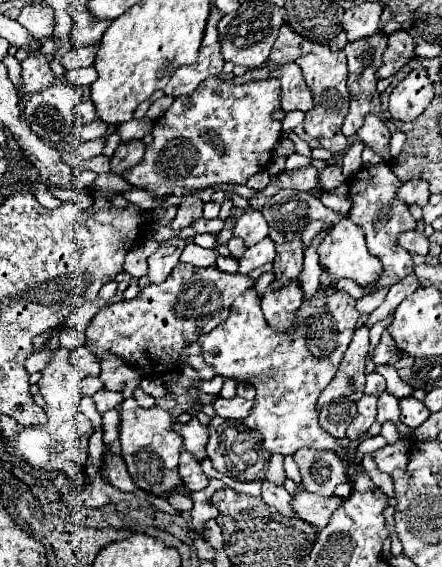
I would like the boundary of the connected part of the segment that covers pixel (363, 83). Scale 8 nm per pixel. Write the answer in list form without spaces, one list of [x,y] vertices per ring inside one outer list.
[[[373,36],[373,38],[363,38],[359,42],[349,42],[343,50],[347,54],[347,62],[349,62],[349,78],[347,78],[347,90],[351,96],[351,106],[349,106],[349,114],[343,120],[341,132],[349,138],[355,136],[357,130],[363,126],[363,118],[365,114],[377,114],[381,116],[381,100],[377,96],[377,80],[375,80],[375,72],[381,68],[383,62],[383,52],[387,48],[387,36]]]

